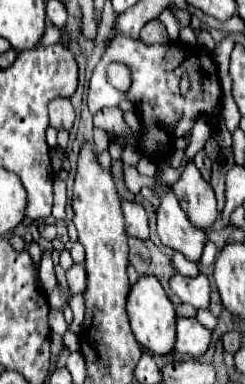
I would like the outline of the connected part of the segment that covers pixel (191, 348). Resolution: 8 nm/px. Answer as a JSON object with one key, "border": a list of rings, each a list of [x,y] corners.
{"border":[[[178,318],[176,322],[176,354],[188,354],[198,358],[208,350],[210,330],[204,328],[196,318]]]}

